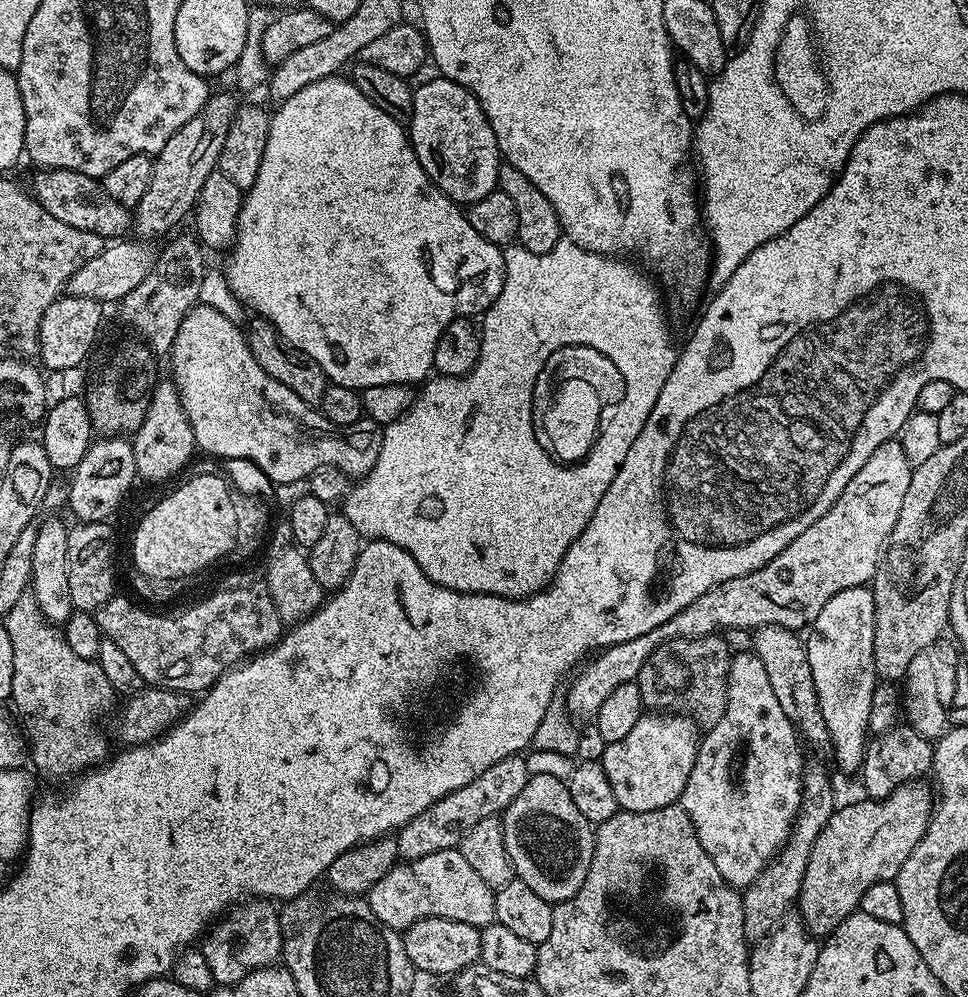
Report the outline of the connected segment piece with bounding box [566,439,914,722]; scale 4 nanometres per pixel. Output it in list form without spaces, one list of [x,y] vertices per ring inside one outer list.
[[[899,439],[887,440],[882,446],[878,446],[878,450],[874,450],[874,454],[866,458],[862,470],[858,470],[858,474],[850,478],[846,490],[838,494],[838,502],[834,502],[834,506],[830,506],[830,510],[826,510],[826,514],[822,514],[822,518],[818,518],[814,526],[802,530],[802,534],[798,534],[798,538],[794,538],[794,542],[790,542],[790,546],[786,546],[782,554],[766,562],[766,566],[742,578],[730,578],[730,582],[722,582],[706,590],[702,598],[678,610],[674,618],[662,622],[662,626],[650,630],[650,634],[642,634],[638,638],[630,638],[630,642],[618,642],[597,651],[591,657],[592,662],[577,676],[568,690],[566,711],[569,717],[576,722],[595,721],[598,710],[602,710],[602,702],[610,698],[610,693],[618,690],[618,686],[639,681],[642,666],[669,640],[689,640],[699,636],[723,634],[728,628],[755,630],[764,628],[767,624],[777,624],[793,630],[807,629],[818,618],[822,606],[826,606],[826,602],[834,598],[834,594],[851,588],[863,588],[875,580],[884,549],[898,522],[898,510],[902,510],[902,498],[906,498],[906,490],[910,490],[913,467],[906,458],[906,450],[900,445]]]

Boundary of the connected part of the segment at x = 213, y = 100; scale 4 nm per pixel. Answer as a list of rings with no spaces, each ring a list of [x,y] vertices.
[[[213,91],[208,101],[162,146],[160,152],[155,153],[150,174],[150,186],[146,186],[146,194],[142,194],[142,202],[138,202],[134,209],[134,232],[141,241],[155,241],[155,236],[171,233],[188,214],[195,209],[196,199],[206,183],[206,178],[217,171],[222,154],[222,142],[226,142],[226,133],[230,130],[230,122],[238,101],[228,92]]]

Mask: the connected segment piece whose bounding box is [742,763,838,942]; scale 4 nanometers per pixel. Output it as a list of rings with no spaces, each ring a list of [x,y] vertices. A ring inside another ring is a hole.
[[[809,763],[804,769],[804,785],[802,786],[802,800],[800,809],[796,814],[796,821],[792,823],[792,830],[788,833],[788,841],[776,854],[776,859],[771,860],[754,878],[754,882],[742,895],[742,926],[744,938],[749,942],[763,942],[768,935],[780,925],[780,921],[793,911],[794,905],[800,899],[800,887],[802,878],[806,874],[806,862],[810,858],[810,850],[814,846],[814,838],[826,826],[826,822],[836,811],[838,801],[836,792],[832,789],[832,780],[828,772],[820,764]]]

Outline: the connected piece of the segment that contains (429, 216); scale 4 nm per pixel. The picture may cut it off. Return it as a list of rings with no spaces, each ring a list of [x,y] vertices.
[[[340,74],[327,76],[310,86],[302,86],[298,94],[283,100],[277,107],[280,109],[271,113],[270,138],[266,138],[262,167],[258,169],[254,186],[244,192],[244,205],[236,223],[236,239],[227,257],[229,288],[246,309],[269,320],[286,342],[302,350],[302,354],[310,354],[310,358],[322,366],[331,383],[357,390],[387,384],[416,386],[427,381],[433,371],[434,350],[438,338],[442,338],[442,330],[446,330],[450,322],[475,317],[475,312],[476,315],[484,313],[494,298],[502,294],[504,254],[501,245],[486,242],[486,238],[470,226],[465,209],[451,200],[428,177],[426,170],[422,170],[422,162],[418,162],[418,154],[414,154],[405,125],[370,102],[351,79],[343,80],[342,77]]]

